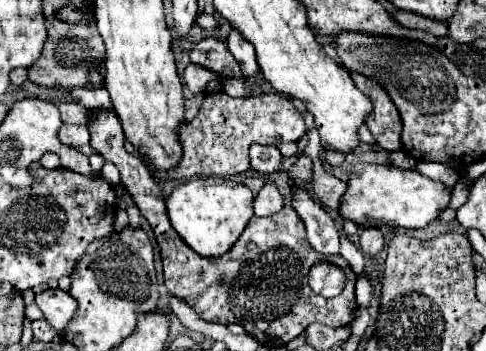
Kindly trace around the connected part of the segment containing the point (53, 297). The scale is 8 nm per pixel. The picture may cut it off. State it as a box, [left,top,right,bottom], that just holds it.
[34,290,76,332]

